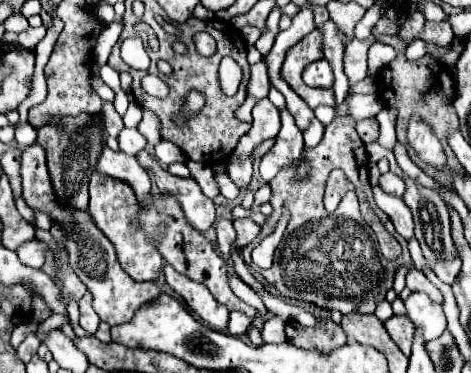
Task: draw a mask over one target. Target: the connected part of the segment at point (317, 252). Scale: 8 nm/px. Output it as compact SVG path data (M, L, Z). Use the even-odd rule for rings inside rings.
M335 117L329 127L325 127L325 135L321 143L313 149L305 147L301 153L301 159L309 165L309 173L303 179L297 179L297 165L283 167L277 177L271 181L271 199L273 213L265 219L261 225L261 235L257 235L255 241L267 237L281 215L281 209L287 209L291 213L291 219L287 223L285 231L285 243L279 243L271 269L259 269L251 261L251 251L257 243L249 243L241 251L245 263L259 271L269 285L273 285L283 297L295 299L295 301L309 301L321 309L327 311L341 311L343 315L349 315L353 311L359 311L363 315L371 315L379 301L385 299L387 289L393 287L393 275L395 269L401 263L409 263L409 251L407 241L395 230L389 217L373 203L373 211L379 215L381 223L387 231L393 235L403 247L403 253L399 259L389 261L379 253L377 239L371 231L371 227L363 221L361 215L337 215L327 213L323 207L323 189L329 173L333 169L345 171L347 179L361 191L371 191L369 185L369 173L367 173L367 153L365 145L359 139L353 121L347 117Z

